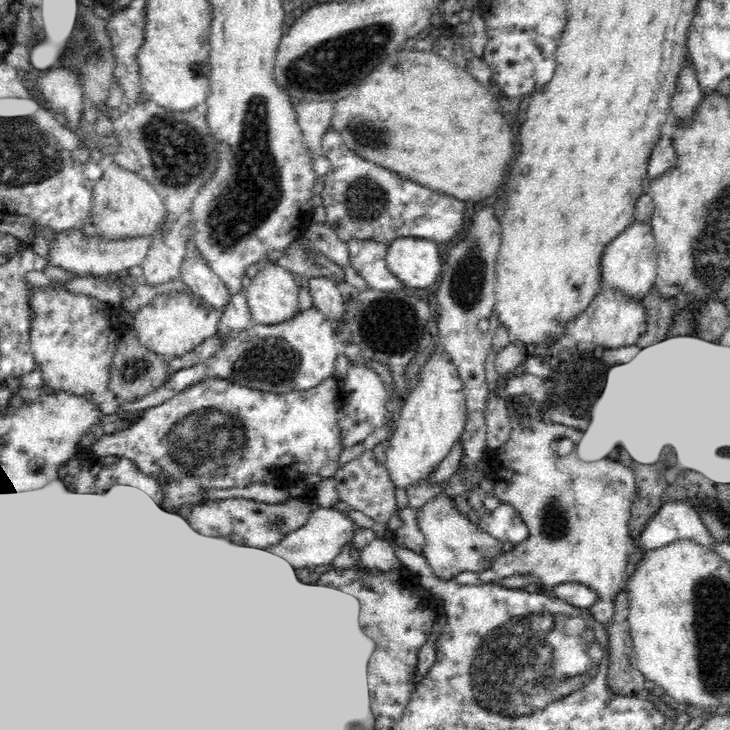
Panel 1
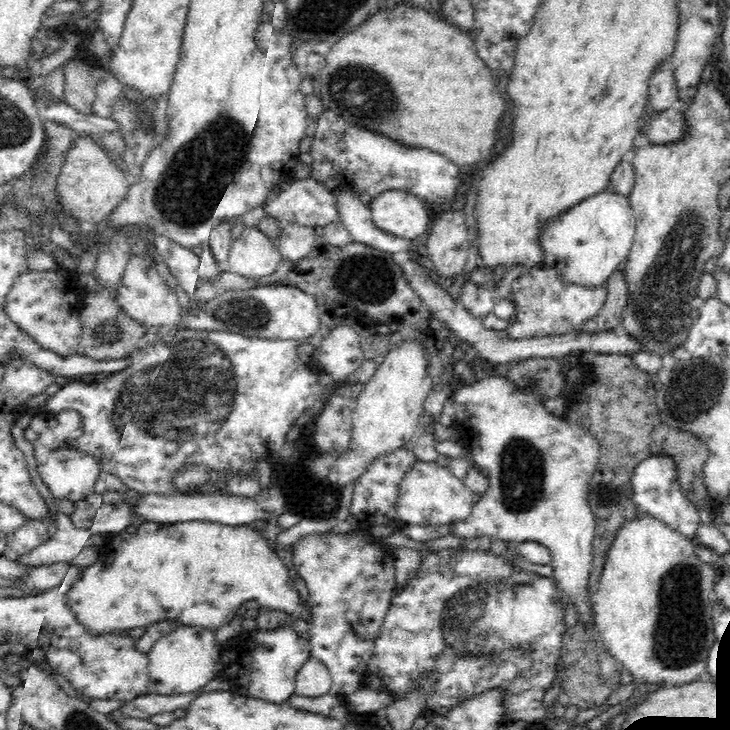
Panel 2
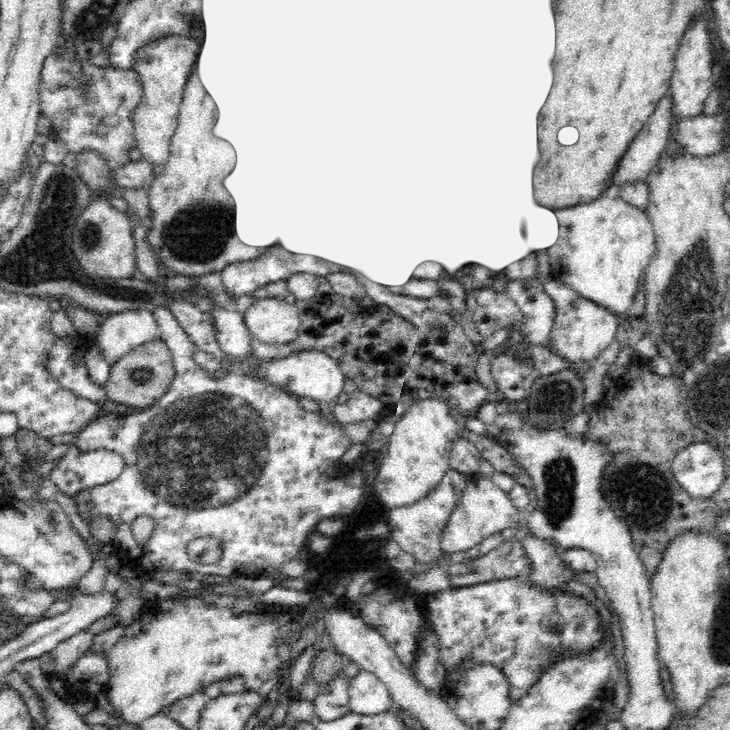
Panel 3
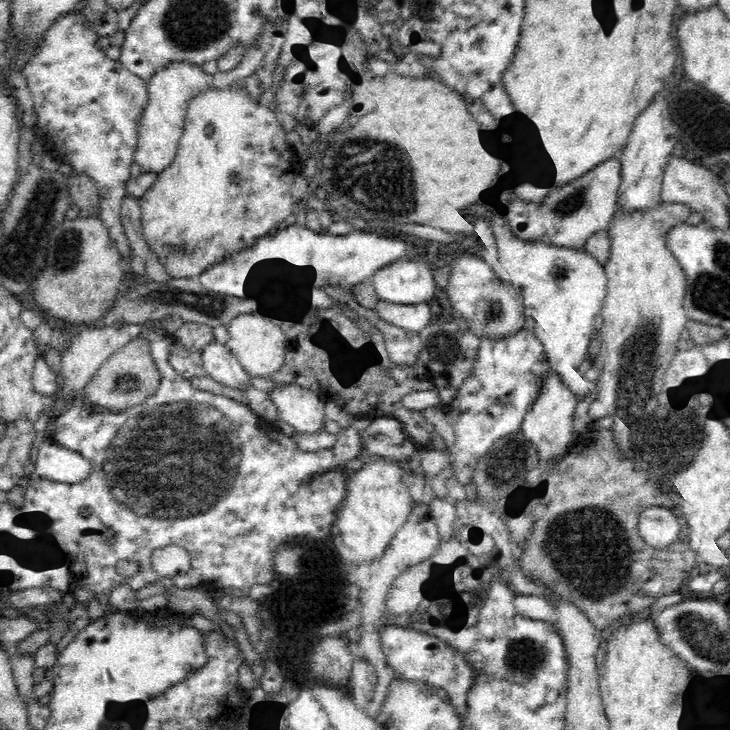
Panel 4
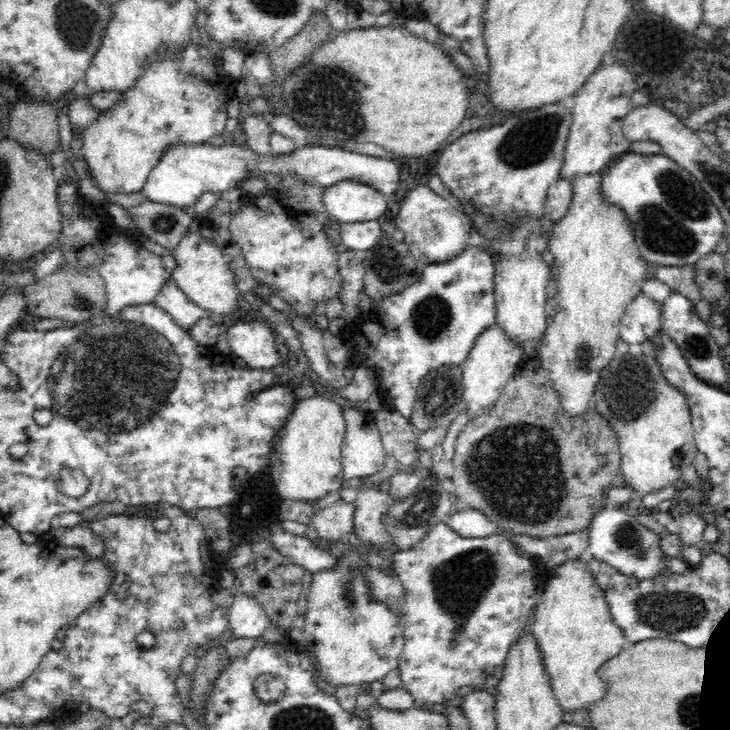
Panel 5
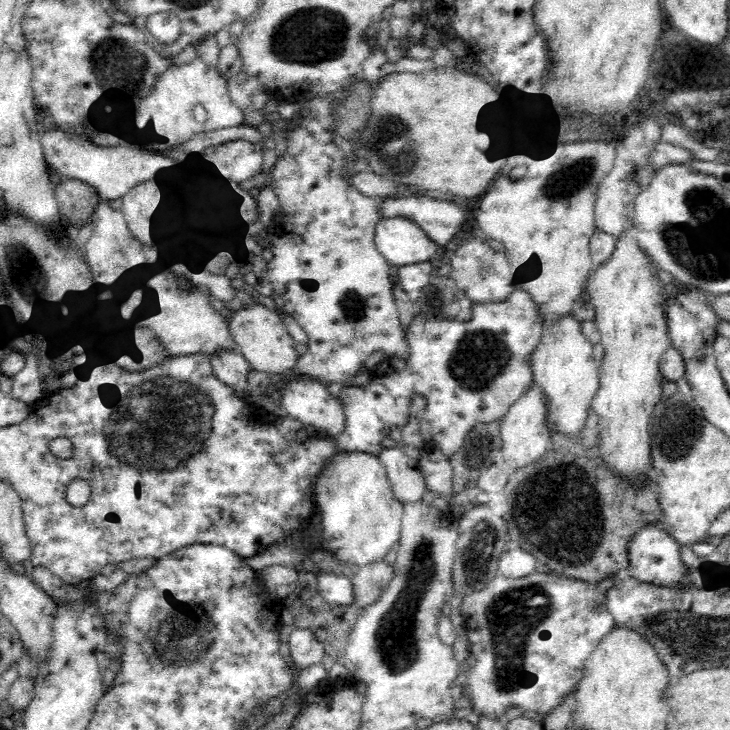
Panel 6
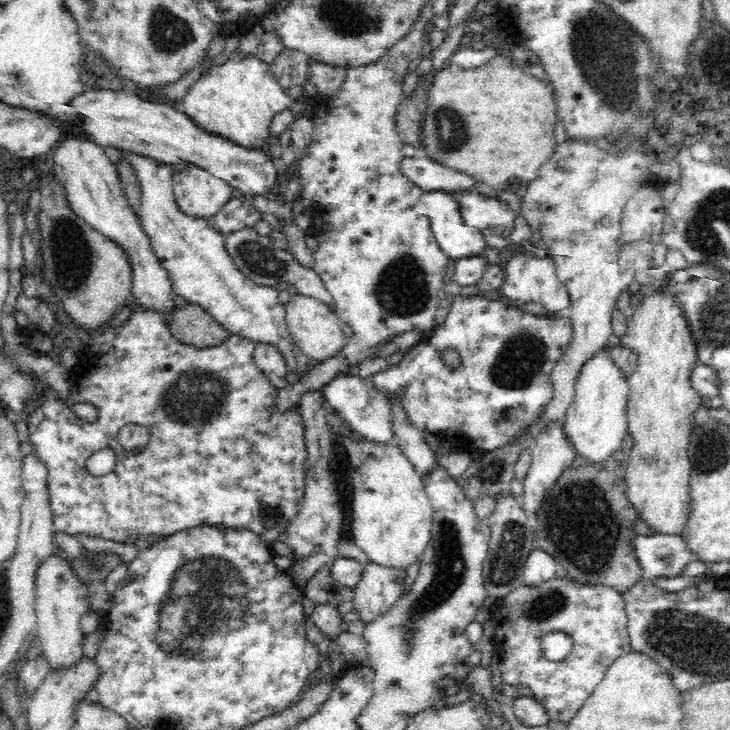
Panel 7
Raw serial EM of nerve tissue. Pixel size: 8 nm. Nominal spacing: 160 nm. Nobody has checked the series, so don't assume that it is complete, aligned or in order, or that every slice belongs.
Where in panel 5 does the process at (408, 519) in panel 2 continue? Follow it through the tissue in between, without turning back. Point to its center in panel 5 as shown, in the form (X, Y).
(332, 524)

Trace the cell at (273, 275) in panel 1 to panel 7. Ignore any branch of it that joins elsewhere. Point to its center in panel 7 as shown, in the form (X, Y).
(313, 326)

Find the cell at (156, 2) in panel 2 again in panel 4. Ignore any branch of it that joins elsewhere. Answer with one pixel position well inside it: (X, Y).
(162, 125)

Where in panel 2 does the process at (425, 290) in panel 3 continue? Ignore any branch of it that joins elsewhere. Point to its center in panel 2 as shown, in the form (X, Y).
(356, 217)

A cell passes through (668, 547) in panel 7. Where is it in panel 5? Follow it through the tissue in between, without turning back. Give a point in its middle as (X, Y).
(617, 538)

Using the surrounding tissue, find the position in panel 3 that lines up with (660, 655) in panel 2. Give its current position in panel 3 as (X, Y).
(716, 648)

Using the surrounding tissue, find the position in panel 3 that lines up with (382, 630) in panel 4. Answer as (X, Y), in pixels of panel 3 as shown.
(432, 590)

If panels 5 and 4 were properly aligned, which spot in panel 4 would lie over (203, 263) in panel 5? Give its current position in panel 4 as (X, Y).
(261, 349)

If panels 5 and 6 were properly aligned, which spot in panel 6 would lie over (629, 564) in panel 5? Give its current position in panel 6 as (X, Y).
(680, 594)

